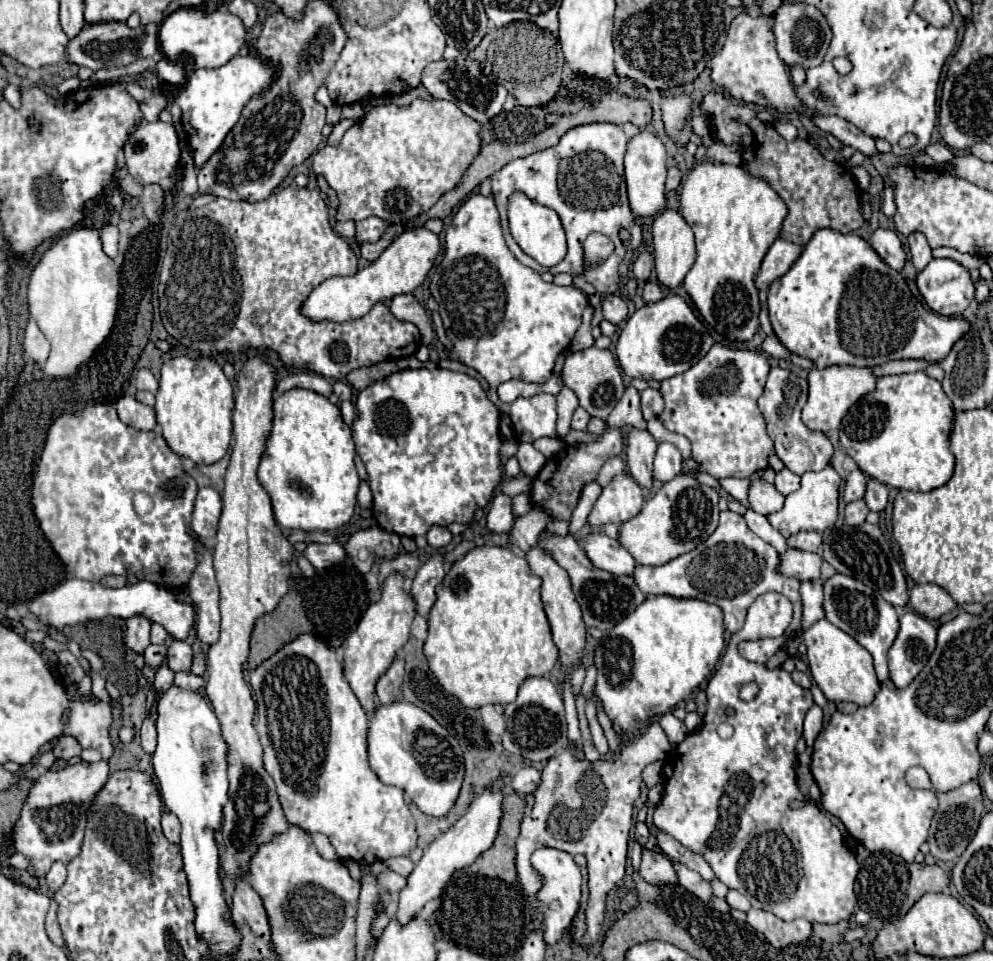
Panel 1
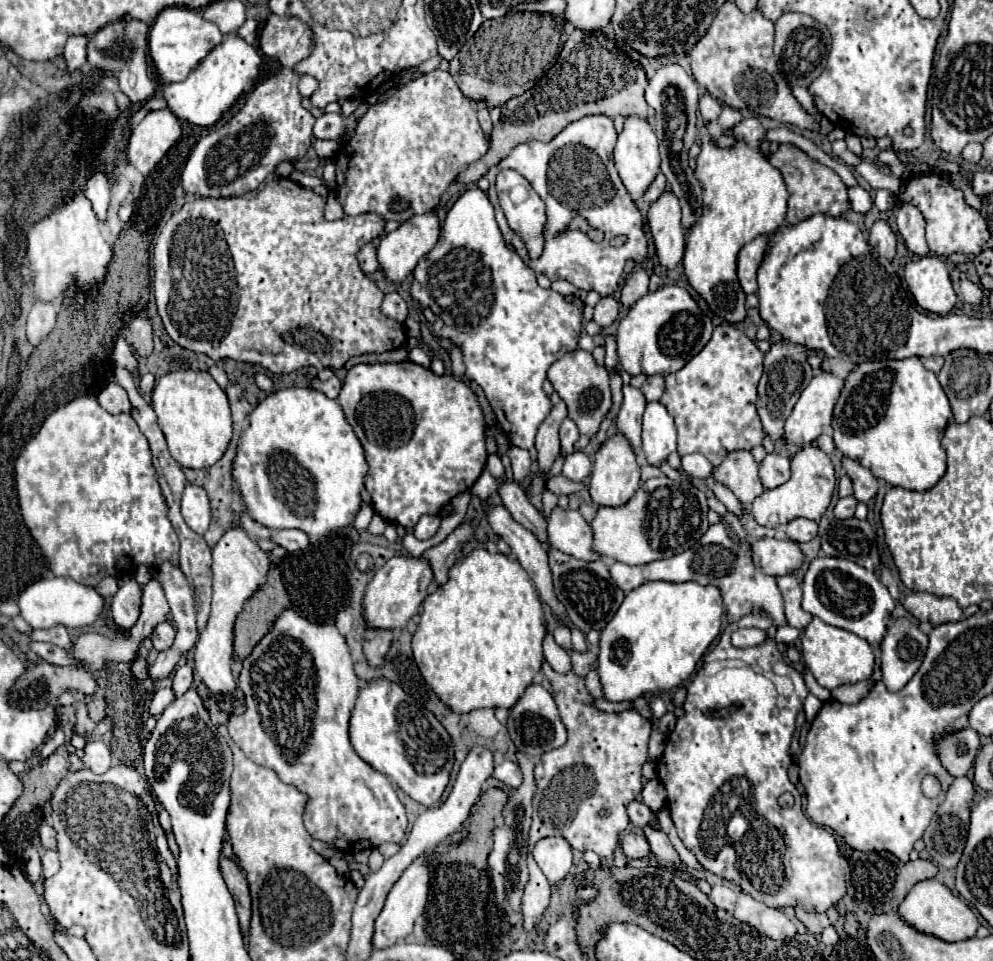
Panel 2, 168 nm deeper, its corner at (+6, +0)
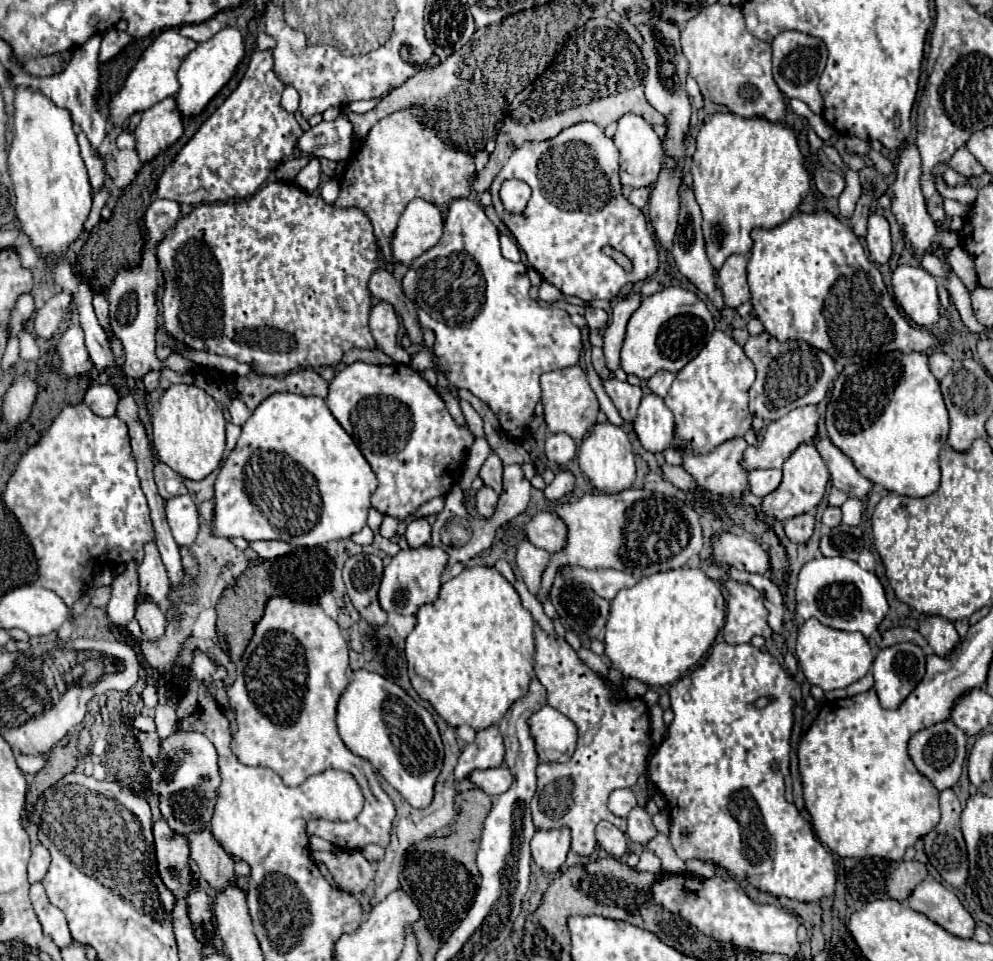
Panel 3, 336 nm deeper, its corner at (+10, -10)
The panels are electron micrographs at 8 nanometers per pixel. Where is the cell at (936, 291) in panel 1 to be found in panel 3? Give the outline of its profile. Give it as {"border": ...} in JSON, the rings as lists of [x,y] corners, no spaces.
{"border":[[[898,266],[892,272],[894,296],[904,312],[920,326],[934,326],[940,320],[940,298],[936,278],[920,266]]]}

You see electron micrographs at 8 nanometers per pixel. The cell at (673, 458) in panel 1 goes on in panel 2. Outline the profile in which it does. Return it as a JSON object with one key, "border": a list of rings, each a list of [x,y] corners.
{"border":[[[648,402],[642,420],[642,442],[650,464],[660,464],[676,450],[674,418],[660,402]]]}

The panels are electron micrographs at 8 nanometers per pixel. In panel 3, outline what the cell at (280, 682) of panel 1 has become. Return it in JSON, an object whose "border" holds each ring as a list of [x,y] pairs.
{"border":[[[278,596],[278,598],[270,598],[268,604],[266,604],[266,610],[264,610],[262,620],[256,624],[256,632],[254,632],[254,636],[252,636],[246,652],[242,654],[240,662],[236,664],[236,682],[228,688],[230,708],[236,712],[236,726],[238,726],[238,730],[236,730],[234,738],[232,738],[232,752],[234,752],[234,756],[236,756],[242,764],[246,764],[246,766],[266,766],[266,768],[272,768],[276,774],[282,776],[282,780],[298,780],[298,782],[294,782],[294,784],[302,784],[306,778],[310,778],[310,776],[314,776],[314,774],[320,774],[320,772],[324,772],[324,770],[344,770],[344,772],[352,774],[352,776],[356,778],[358,786],[362,788],[362,794],[364,794],[364,808],[362,808],[362,812],[360,812],[352,822],[310,820],[308,826],[306,826],[306,834],[308,834],[308,836],[324,838],[324,840],[332,842],[332,844],[334,844],[336,848],[340,848],[340,850],[362,850],[362,848],[368,846],[368,844],[378,844],[378,846],[384,846],[384,848],[386,848],[386,846],[390,844],[392,822],[394,822],[394,818],[396,818],[394,804],[392,804],[392,800],[384,794],[382,788],[380,788],[380,798],[374,796],[374,792],[372,792],[372,788],[370,788],[370,782],[368,782],[368,776],[366,776],[366,760],[360,758],[360,756],[354,756],[354,754],[344,746],[344,742],[342,742],[340,736],[338,736],[338,728],[336,728],[336,706],[338,706],[340,694],[344,694],[344,690],[348,688],[348,682],[350,682],[350,678],[348,678],[348,644],[346,644],[346,640],[342,638],[338,624],[336,624],[334,620],[330,620],[318,604],[294,602],[294,600],[290,600],[290,598],[280,598],[280,596]]]}

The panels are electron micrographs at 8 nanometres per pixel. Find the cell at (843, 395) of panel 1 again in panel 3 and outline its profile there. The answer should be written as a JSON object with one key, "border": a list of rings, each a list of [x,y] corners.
{"border":[[[802,406],[796,408],[792,412],[788,412],[784,418],[770,422],[768,428],[762,434],[762,442],[754,448],[748,446],[746,454],[744,454],[744,468],[746,470],[754,470],[754,468],[782,468],[784,460],[792,454],[792,450],[796,450],[796,446],[804,444],[804,442],[812,442],[818,436],[818,420],[820,420],[820,412],[818,406]]]}

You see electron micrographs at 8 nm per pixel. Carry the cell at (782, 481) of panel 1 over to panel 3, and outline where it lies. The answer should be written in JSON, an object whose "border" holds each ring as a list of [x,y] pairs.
{"border":[[[752,470],[750,472],[750,492],[754,496],[764,498],[766,494],[770,494],[772,490],[776,490],[776,486],[780,484],[782,478],[782,470]]]}

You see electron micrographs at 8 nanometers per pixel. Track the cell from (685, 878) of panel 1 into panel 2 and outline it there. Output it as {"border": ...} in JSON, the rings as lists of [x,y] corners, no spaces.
{"border":[[[646,824],[642,828],[648,844],[650,844],[650,850],[654,852],[656,860],[660,864],[664,864],[666,868],[680,868],[680,870],[686,870],[686,866],[680,862],[674,846],[670,844],[666,832],[662,832],[658,826],[652,826],[652,824]]]}

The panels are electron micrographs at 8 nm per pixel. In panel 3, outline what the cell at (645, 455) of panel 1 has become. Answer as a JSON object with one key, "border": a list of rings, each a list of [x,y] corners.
{"border":[[[606,378],[602,380],[606,394],[612,398],[616,410],[626,422],[636,420],[636,410],[642,400],[642,390],[640,386],[630,386],[628,382],[620,382],[616,378]]]}

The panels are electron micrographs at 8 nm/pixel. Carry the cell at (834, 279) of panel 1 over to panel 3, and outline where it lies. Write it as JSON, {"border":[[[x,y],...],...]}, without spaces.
{"border":[[[830,212],[816,214],[792,214],[792,218],[770,230],[754,230],[752,232],[752,254],[747,266],[747,282],[752,292],[752,306],[758,320],[764,324],[766,332],[776,340],[800,340],[808,346],[816,346],[824,350],[832,360],[838,356],[864,358],[882,350],[900,350],[902,354],[920,352],[930,354],[934,346],[942,344],[942,340],[924,328],[912,326],[898,310],[894,298],[888,294],[882,274],[874,262],[868,260],[862,242],[858,236],[844,226]]]}

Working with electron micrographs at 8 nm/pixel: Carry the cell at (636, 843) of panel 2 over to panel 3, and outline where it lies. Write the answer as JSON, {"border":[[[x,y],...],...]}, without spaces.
{"border":[[[600,822],[596,828],[596,840],[598,844],[608,852],[608,856],[620,860],[622,856],[628,854],[628,844],[626,844],[626,836],[612,826],[610,822]]]}

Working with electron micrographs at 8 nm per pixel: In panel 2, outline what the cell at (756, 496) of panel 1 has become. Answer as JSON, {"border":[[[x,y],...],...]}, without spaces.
{"border":[[[748,450],[728,452],[722,462],[714,466],[712,476],[714,480],[726,484],[744,506],[750,506],[752,500],[764,492],[758,476],[758,464]]]}

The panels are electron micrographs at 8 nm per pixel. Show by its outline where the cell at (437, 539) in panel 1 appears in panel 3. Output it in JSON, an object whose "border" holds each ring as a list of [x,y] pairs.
{"border":[[[414,518],[406,528],[406,540],[410,548],[416,546],[428,546],[430,544],[430,524],[426,518]]]}

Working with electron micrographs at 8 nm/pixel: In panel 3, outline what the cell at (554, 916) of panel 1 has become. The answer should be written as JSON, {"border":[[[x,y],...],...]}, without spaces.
{"border":[[[564,828],[550,832],[536,832],[530,842],[530,848],[534,864],[546,874],[556,874],[566,862],[566,854],[570,850],[570,832]]]}

